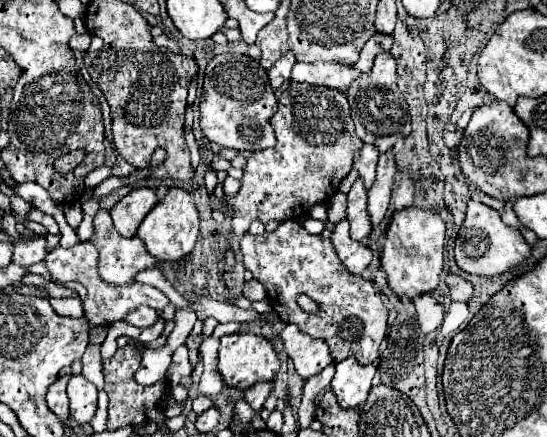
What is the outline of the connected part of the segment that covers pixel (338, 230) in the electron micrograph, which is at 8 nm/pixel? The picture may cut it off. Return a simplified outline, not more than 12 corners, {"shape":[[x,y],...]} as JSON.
{"shape":[[349,223],[335,225],[333,243],[343,267],[363,275],[371,249],[351,241]]}

